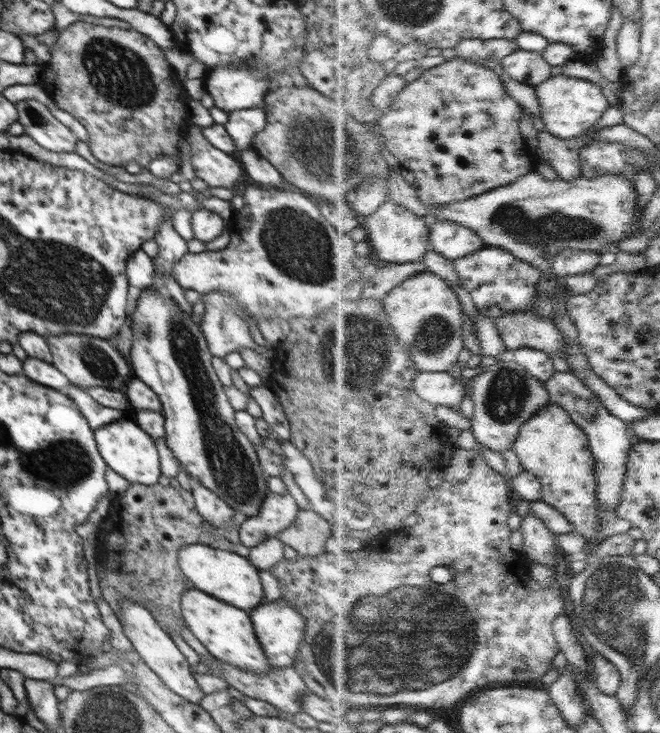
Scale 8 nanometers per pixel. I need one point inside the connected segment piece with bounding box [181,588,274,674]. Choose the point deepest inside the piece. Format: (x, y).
(228, 634)

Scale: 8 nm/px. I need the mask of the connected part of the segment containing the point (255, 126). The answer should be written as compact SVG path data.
M249 108L235 111L226 122L225 130L234 140L238 153L251 148L252 139L266 125L264 108Z

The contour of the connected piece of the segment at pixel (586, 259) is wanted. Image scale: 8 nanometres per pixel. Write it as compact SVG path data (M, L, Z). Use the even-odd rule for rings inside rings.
M566 249L552 256L553 272L566 278L584 273L594 273L600 267L602 253Z

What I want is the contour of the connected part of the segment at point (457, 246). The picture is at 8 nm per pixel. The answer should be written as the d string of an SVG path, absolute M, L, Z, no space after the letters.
M440 219L431 225L431 242L436 251L453 261L472 255L487 246L474 227L450 219Z

